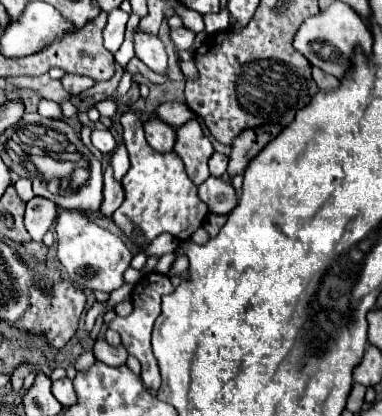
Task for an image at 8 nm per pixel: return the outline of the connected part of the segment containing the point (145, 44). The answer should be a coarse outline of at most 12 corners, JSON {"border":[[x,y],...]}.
{"border":[[139,27],[135,55],[155,73],[167,73],[165,45]]}

